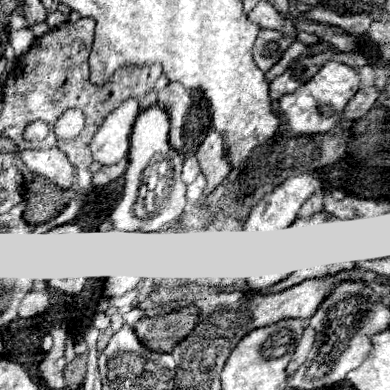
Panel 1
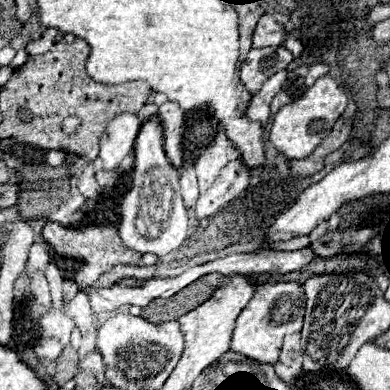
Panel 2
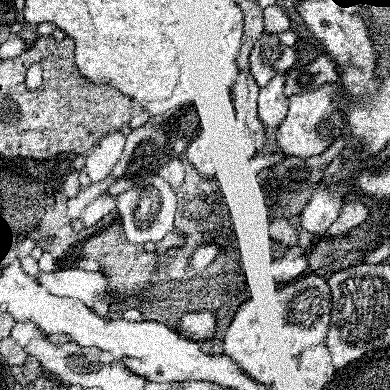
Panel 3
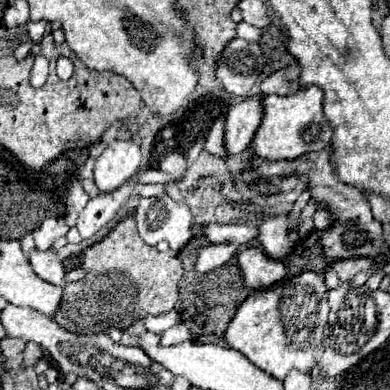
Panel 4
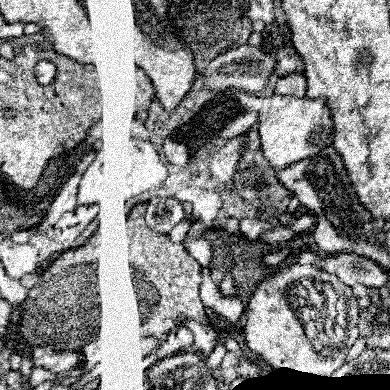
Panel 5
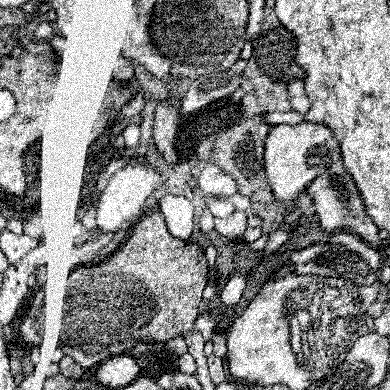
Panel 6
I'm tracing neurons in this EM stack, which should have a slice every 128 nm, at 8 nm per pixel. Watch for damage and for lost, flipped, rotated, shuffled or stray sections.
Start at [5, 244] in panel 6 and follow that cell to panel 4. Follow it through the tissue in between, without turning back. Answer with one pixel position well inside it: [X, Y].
[46, 264]

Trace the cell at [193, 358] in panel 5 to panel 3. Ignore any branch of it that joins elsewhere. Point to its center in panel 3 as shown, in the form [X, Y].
[92, 368]

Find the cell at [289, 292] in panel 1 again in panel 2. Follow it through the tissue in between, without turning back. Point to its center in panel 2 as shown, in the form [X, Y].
[209, 325]

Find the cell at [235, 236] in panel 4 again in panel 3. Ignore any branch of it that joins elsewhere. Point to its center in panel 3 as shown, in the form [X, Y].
[281, 230]

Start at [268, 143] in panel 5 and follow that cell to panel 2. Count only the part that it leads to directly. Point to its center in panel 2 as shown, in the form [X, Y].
[299, 128]

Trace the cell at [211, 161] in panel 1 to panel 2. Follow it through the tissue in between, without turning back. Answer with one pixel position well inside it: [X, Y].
[208, 167]

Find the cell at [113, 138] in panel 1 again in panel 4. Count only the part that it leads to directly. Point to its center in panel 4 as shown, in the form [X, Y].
[122, 159]

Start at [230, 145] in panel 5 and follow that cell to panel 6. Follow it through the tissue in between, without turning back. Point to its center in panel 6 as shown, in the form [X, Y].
[217, 182]

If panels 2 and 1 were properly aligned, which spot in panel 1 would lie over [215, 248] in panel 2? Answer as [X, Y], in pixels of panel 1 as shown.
[216, 221]

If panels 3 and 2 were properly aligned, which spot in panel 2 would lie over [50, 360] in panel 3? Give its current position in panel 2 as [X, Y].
[70, 364]

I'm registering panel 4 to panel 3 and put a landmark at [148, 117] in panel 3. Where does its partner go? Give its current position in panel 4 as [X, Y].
[160, 114]

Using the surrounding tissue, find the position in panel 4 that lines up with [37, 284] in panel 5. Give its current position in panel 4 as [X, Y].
[59, 283]

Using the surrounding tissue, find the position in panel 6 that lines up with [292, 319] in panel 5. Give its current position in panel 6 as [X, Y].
[280, 324]

